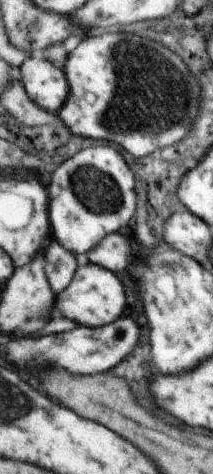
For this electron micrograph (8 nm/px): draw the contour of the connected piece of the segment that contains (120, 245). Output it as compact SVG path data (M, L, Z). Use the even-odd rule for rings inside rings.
M124 231L104 236L86 253L89 262L119 274L131 262L134 246L129 232Z

